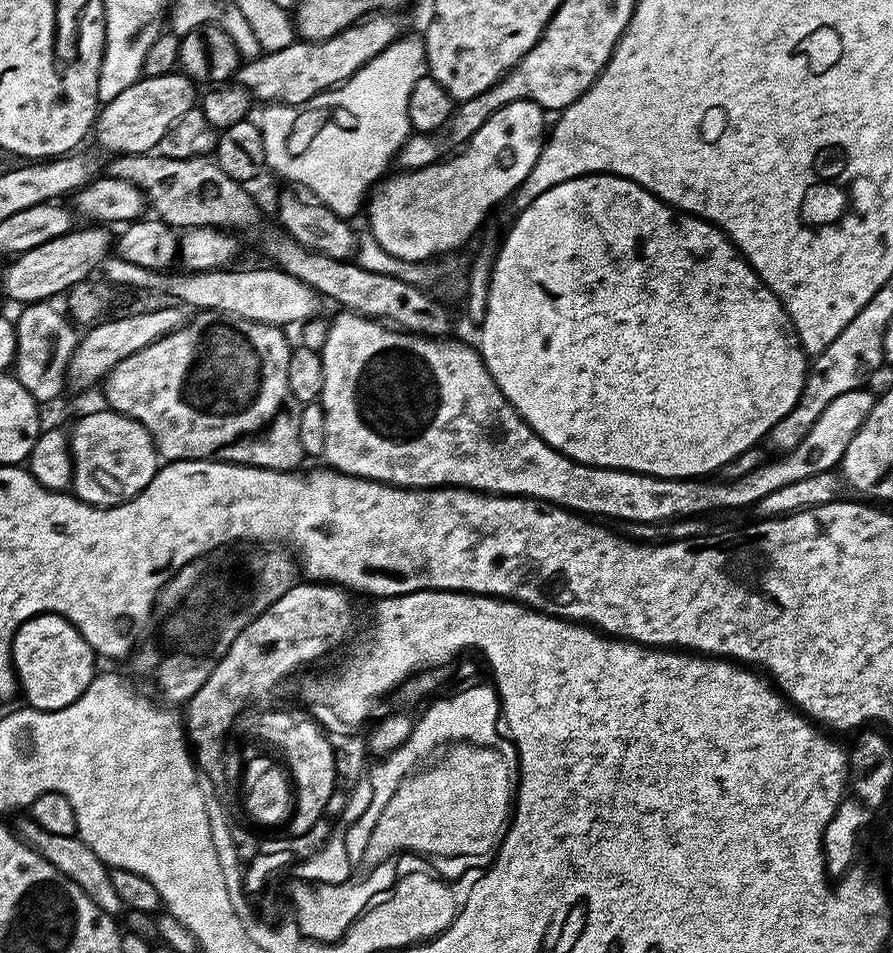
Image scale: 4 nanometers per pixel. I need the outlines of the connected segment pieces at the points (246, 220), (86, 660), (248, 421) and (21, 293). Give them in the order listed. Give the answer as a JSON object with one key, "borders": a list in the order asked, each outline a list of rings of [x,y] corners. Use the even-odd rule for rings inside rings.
{"borders":[[[[120,154],[116,162],[108,168],[109,173],[118,179],[131,180],[146,195],[151,211],[171,224],[177,230],[194,227],[214,227],[225,230],[248,228],[259,217],[261,209],[245,185],[230,178],[218,167],[215,159],[203,155],[190,157],[188,160],[175,160],[161,154],[141,154],[130,156]]],[[[45,612],[42,616],[35,616],[26,621],[14,634],[12,639],[12,671],[20,682],[20,692],[25,696],[27,707],[36,708],[39,712],[53,712],[62,710],[62,706],[70,706],[90,686],[90,682],[97,675],[98,657],[80,636],[80,631],[66,618],[55,612]]],[[[207,315],[197,316],[200,316],[197,320],[189,319],[183,328],[130,354],[130,358],[122,358],[122,362],[118,362],[118,366],[114,366],[114,370],[110,370],[102,381],[104,396],[108,399],[107,407],[146,426],[165,461],[215,457],[227,444],[267,428],[277,412],[287,405],[284,403],[290,400],[288,367],[292,348],[284,337],[283,327],[258,324],[239,332],[236,328],[228,328],[227,319],[216,318],[213,324],[208,324]],[[199,368],[200,404],[192,400],[192,387],[196,384],[192,375]]],[[[88,226],[71,230],[62,237],[44,242],[40,246],[17,255],[12,265],[4,272],[4,292],[12,300],[17,300],[17,305],[27,306],[51,301],[52,296],[67,293],[69,289],[87,281],[99,269],[104,261],[106,249],[104,249],[103,227]]]]}

